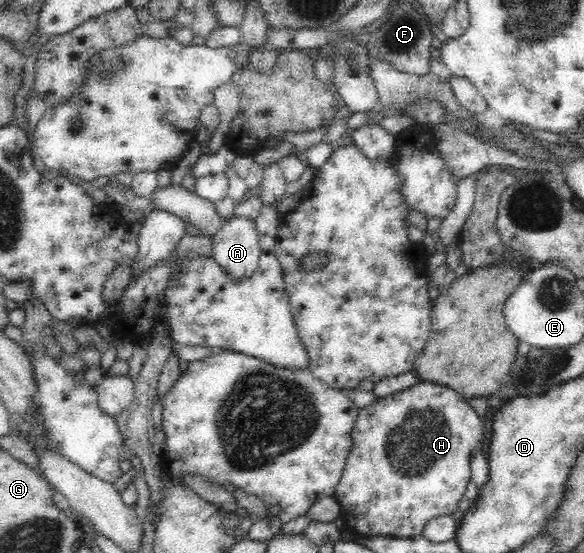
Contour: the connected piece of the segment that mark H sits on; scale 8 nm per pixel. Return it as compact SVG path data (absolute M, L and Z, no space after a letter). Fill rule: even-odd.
M422 380L410 389L379 398L370 408L361 409L352 431L352 451L334 491L349 532L364 536L420 537L430 518L453 513L471 479L471 451L484 449L487 443L487 423L482 422L468 403L457 391Z

